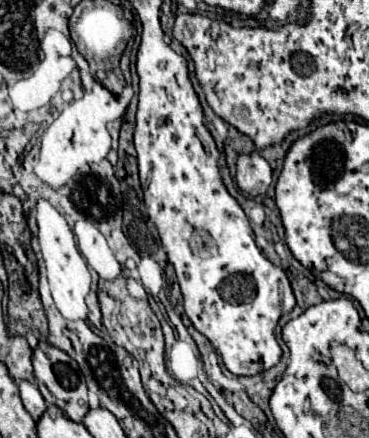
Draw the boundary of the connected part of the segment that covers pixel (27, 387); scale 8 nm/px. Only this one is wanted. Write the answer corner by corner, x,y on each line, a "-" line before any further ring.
18,381
18,387
20,387
20,397
22,397
22,403
26,407
26,411
34,417
34,419
40,419
40,415
44,413
46,409
46,401
42,399
42,393
38,391
38,387
30,381

